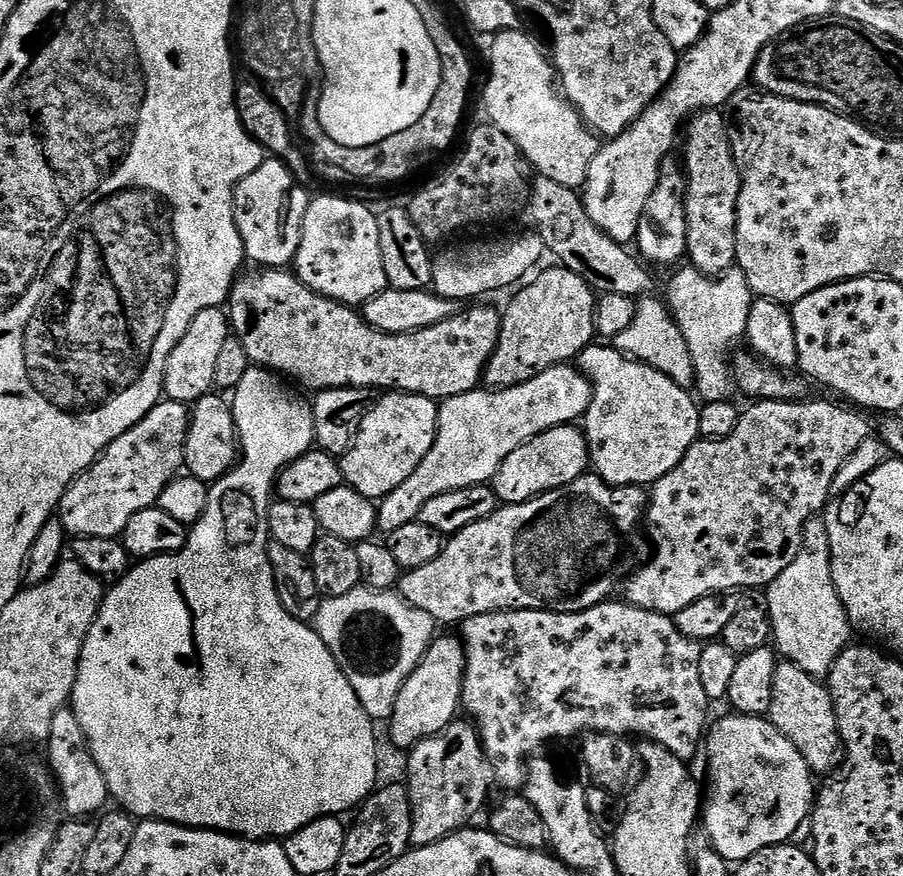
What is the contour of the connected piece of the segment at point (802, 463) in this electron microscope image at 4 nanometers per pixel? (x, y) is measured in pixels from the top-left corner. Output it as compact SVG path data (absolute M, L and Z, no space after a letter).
M814 399L757 400L749 403L749 408L745 407L741 411L738 426L734 426L734 434L721 440L697 439L682 458L682 462L678 462L678 466L674 466L674 470L670 470L670 474L666 474L651 485L650 503L646 513L646 532L650 537L650 555L647 557L646 563L637 568L627 581L627 584L629 583L627 603L642 610L660 612L664 616L675 617L676 612L686 610L686 606L690 606L690 602L698 602L698 598L706 598L715 592L767 589L768 585L774 582L774 578L778 578L778 574L782 574L782 570L786 570L786 566L790 566L790 562L794 562L794 558L798 558L798 554L804 548L805 535L810 528L808 519L811 516L819 517L828 507L832 496L832 483L838 470L842 470L842 466L850 458L850 454L854 454L858 450L858 446L862 446L862 442L870 439L874 432L873 422L871 424L864 417L867 415L863 411L852 406L845 406L843 403L840 403L841 405L831 404L828 400Z

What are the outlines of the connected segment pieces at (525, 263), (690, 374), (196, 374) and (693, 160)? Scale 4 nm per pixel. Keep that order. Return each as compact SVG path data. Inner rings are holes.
M531 235L516 236L513 240L488 240L485 244L464 244L441 256L439 253L432 266L432 288L436 295L457 302L472 302L475 296L488 296L511 284L519 285L537 267L536 262L546 254L540 235Z
M644 298L637 303L634 322L630 322L627 330L622 330L614 338L614 346L629 360L637 360L639 364L650 366L666 378L670 378L678 386L691 389L696 382L694 362L690 356L690 346L686 346L686 338L682 338L682 330L678 330L672 311L663 299Z
M223 307L202 310L194 322L190 322L190 330L170 350L170 358L166 362L164 375L164 396L169 400L177 400L180 404L193 405L216 388L214 370L222 351L222 345L230 335L230 317Z
M720 110L697 112L686 128L688 145L684 148L683 167L688 177L688 197L684 200L688 214L687 259L691 267L707 276L720 276L736 262L740 171L732 153L730 120L724 114Z

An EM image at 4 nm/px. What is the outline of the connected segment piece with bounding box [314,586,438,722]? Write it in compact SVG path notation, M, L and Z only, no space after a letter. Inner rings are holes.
M367 586L350 590L350 594L321 599L314 627L316 633L322 638L322 642L326 642L330 654L334 654L350 686L354 686L354 694L358 694L368 719L372 722L391 721L394 706L398 702L398 694L406 678L414 674L414 670L422 662L422 658L427 654L428 647L431 646L438 632L436 621L430 618L430 614L426 614L426 610L418 610L410 606L395 591L379 592Z

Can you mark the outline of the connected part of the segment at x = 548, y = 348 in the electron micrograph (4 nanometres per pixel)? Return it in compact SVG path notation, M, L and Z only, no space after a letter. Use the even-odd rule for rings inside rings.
M555 267L537 271L502 308L498 346L484 367L483 383L489 389L530 382L530 378L538 378L538 374L554 366L575 361L575 356L577 359L595 341L592 339L597 339L597 293L574 270Z

